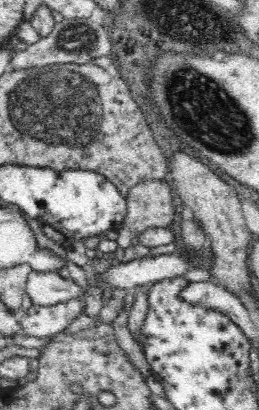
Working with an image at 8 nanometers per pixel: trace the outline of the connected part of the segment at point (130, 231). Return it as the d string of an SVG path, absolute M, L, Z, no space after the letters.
M142 179L125 195L126 219L117 227L119 247L126 249L136 235L152 227L170 228L176 219L172 191L164 179Z

